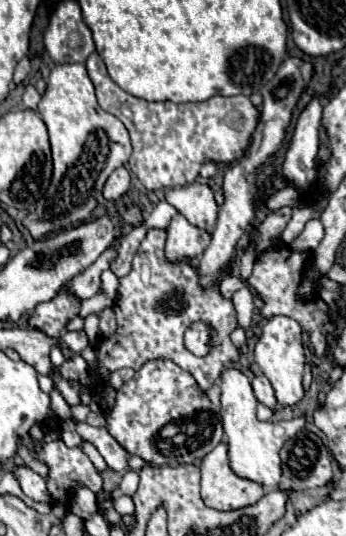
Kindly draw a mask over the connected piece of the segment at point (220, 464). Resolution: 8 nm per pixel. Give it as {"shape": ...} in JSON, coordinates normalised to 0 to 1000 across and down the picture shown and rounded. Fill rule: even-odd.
{"shape":[[[639,825],[627,828],[581,862],[581,929],[604,948],[621,951],[668,951],[668,948],[702,948],[714,940],[737,940],[737,933],[749,933],[749,925],[760,925],[760,907],[731,899],[731,896],[708,896],[691,892],[668,869],[662,869],[662,851],[656,851],[656,828]]]}

